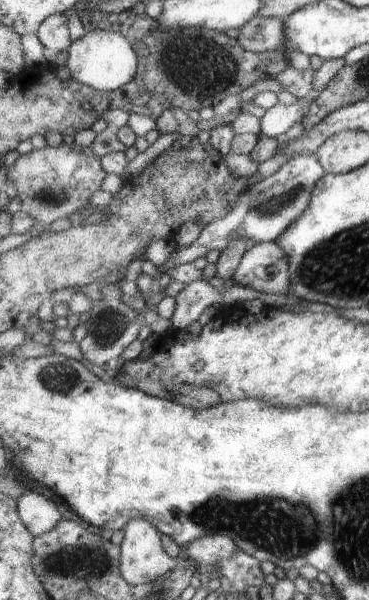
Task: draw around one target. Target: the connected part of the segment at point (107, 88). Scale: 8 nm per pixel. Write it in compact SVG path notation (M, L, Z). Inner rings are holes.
M106 30L87 32L84 37L74 41L68 52L70 57L67 67L71 70L71 78L103 92L113 92L131 83L137 77L141 63L135 47L125 35Z

